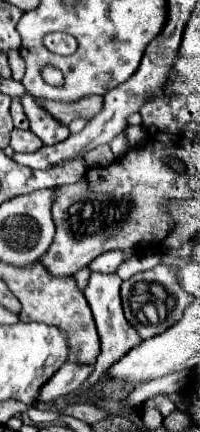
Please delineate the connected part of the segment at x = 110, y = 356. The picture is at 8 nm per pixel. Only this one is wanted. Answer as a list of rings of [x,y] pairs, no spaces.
[[[93,272],[89,278],[89,284],[85,288],[85,298],[93,310],[95,316],[95,324],[97,324],[97,332],[101,338],[101,354],[97,358],[97,364],[93,368],[93,374],[89,376],[89,380],[83,384],[83,388],[95,386],[97,384],[97,376],[101,376],[101,372],[105,372],[105,368],[109,368],[109,364],[113,364],[117,358],[125,356],[125,352],[129,352],[129,348],[137,346],[141,342],[141,338],[137,336],[137,332],[133,332],[133,328],[129,326],[129,322],[123,316],[123,308],[121,308],[121,278],[117,274],[101,274],[101,272]]]

